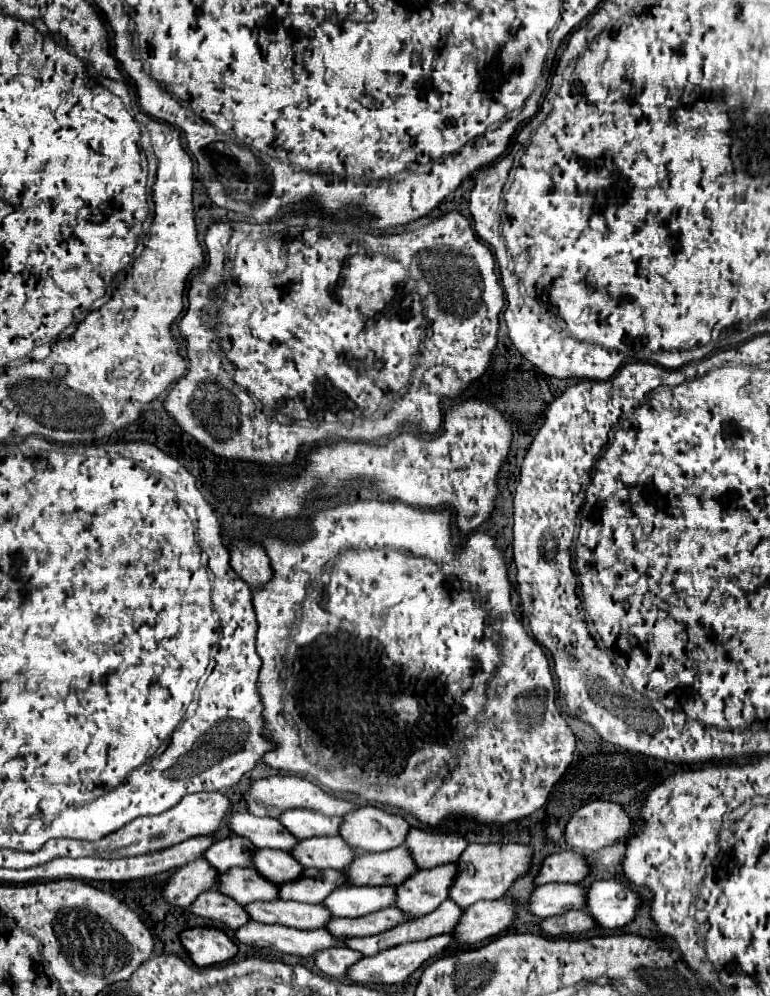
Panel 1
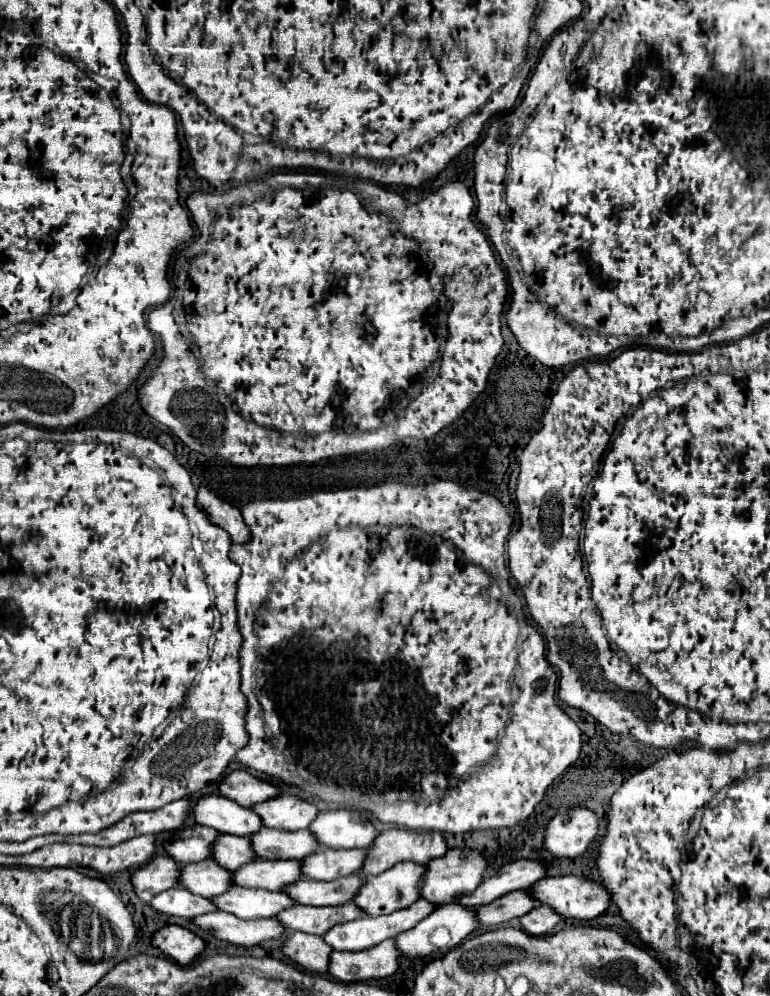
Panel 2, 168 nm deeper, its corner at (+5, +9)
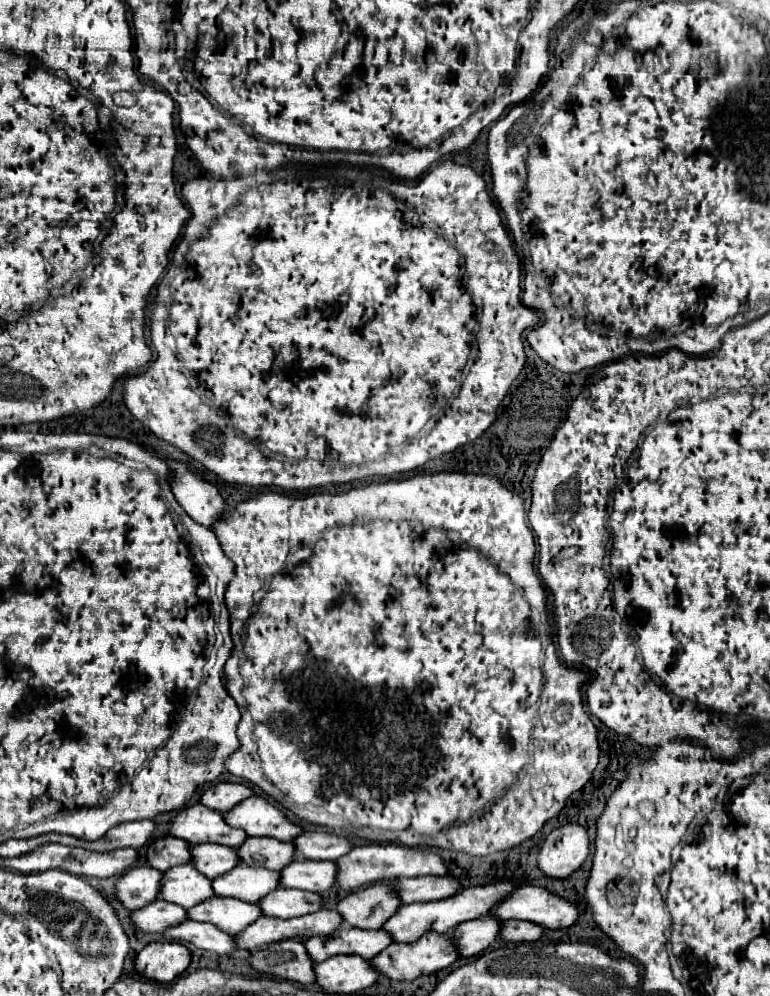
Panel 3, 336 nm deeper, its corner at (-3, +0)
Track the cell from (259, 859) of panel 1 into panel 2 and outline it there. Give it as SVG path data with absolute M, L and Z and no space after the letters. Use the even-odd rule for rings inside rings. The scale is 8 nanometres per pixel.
M222 835L222 837L218 837L218 841L212 847L212 859L218 865L234 871L234 869L240 869L242 865L246 865L246 861L252 861L258 857L250 845L250 839Z

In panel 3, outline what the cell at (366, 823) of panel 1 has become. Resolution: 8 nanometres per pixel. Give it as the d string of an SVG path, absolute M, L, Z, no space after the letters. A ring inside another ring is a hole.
M302 832L302 834L298 834L298 838L294 838L294 848L296 848L296 854L300 854L306 860L330 860L330 862L334 862L336 858L328 858L328 856L340 858L352 850L352 844L346 838L340 838L336 834Z

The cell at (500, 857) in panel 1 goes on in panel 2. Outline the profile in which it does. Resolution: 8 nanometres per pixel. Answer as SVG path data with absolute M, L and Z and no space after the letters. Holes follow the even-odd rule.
M456 847L456 849L448 849L444 857L430 861L426 867L428 871L424 875L420 895L432 903L452 903L456 897L472 893L482 883L486 871L490 869L490 861L480 851Z

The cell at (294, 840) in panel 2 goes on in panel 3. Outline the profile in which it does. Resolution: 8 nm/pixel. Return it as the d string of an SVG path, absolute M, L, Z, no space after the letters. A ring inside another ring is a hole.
M246 838L246 842L236 848L240 862L248 866L278 866L268 870L282 870L294 860L294 844L278 842L276 838ZM282 866L282 868L280 868Z

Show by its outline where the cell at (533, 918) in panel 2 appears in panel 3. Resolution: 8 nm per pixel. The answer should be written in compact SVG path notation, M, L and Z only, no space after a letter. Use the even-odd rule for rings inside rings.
M508 920L500 924L498 938L504 942L536 942L544 930L540 926L534 926L534 922L524 920Z

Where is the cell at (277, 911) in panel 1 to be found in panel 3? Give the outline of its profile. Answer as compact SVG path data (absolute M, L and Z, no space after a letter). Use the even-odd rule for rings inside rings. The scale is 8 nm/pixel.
M212 896L206 902L200 902L192 910L188 910L190 920L210 922L218 926L220 930L226 930L226 934L238 934L246 926L250 926L256 918L260 918L258 904L240 902L236 898L218 898Z

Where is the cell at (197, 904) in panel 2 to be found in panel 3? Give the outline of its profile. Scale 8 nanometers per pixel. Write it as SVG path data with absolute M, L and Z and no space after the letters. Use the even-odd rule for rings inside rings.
M154 900L148 906L144 906L142 910L134 910L130 914L130 922L134 924L136 930L142 932L164 932L170 926L176 926L180 922L184 922L186 910L182 906L174 906L170 902L164 900Z

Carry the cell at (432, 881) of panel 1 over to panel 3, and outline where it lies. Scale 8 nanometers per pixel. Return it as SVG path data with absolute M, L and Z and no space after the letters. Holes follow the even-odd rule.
M374 884L346 894L336 906L342 920L360 930L380 930L398 908L398 898L390 892L390 886L384 884Z

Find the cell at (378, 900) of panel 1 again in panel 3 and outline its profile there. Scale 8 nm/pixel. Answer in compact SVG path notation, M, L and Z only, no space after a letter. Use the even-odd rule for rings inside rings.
M286 888L272 890L270 894L266 894L266 898L262 898L262 902L258 902L264 916L282 920L316 912L322 908L322 904L324 904L322 898L314 892L286 890Z

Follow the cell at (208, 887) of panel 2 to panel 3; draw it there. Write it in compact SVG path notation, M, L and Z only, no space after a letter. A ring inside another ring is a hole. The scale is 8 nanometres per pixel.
M190 864L174 866L162 874L160 892L158 892L160 900L178 904L188 910L210 896L214 896L210 888L210 880L198 874L198 870L194 870L194 866Z

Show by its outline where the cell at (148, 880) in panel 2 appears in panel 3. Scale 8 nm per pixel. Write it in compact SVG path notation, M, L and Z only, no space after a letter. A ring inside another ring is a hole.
M150 866L130 868L126 874L122 874L116 880L114 896L128 910L138 910L156 900L158 890L160 890L160 878L162 878L162 872Z

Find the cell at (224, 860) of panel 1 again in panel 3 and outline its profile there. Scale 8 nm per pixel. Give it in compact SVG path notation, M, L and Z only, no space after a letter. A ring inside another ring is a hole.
M164 836L158 840L152 840L146 848L146 862L150 868L156 868L160 872L190 862L190 844L186 844L180 838Z

